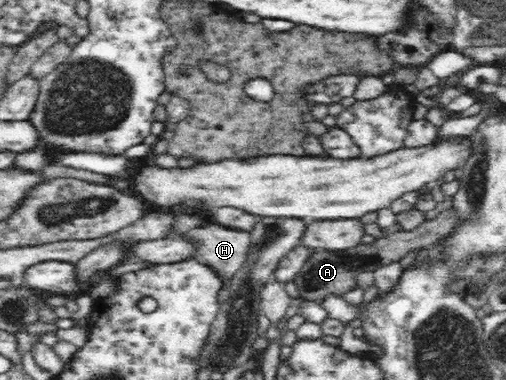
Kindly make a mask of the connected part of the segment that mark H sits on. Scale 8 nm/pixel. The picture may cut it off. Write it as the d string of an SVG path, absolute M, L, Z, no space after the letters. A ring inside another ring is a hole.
M209 224L191 230L191 239L198 246L194 258L210 267L217 277L232 280L243 266L247 248L251 244L250 232Z

